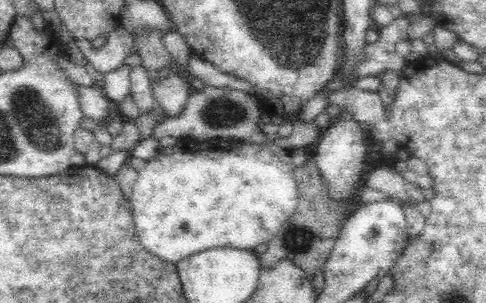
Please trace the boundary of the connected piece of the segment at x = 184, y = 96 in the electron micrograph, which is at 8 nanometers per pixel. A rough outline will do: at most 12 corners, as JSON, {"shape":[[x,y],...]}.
{"shape":[[146,70],[164,116],[178,114],[191,94],[180,72]]}

